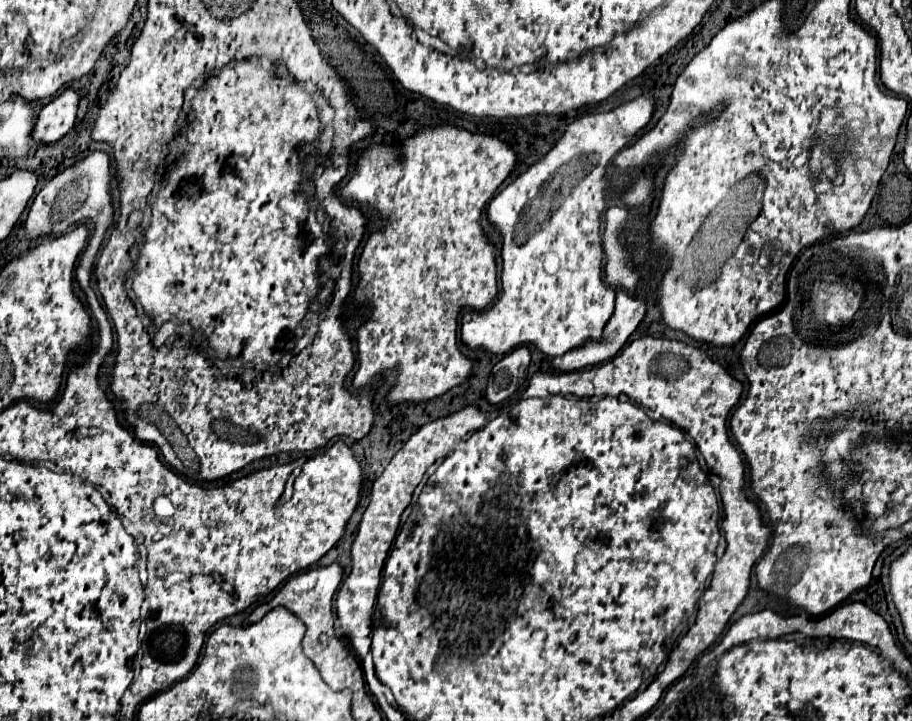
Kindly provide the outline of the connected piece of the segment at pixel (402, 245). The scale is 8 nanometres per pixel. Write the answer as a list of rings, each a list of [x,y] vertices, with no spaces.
[[[440,125],[440,127],[424,127],[418,131],[418,135],[412,135],[410,139],[406,139],[400,147],[390,147],[390,145],[372,145],[368,151],[362,153],[356,173],[352,175],[352,179],[342,187],[342,197],[344,199],[352,199],[358,201],[362,207],[374,207],[380,217],[386,221],[386,227],[382,231],[376,231],[368,237],[366,247],[362,251],[360,257],[360,275],[362,275],[362,283],[370,283],[372,285],[372,315],[362,317],[362,325],[358,329],[358,373],[354,377],[354,387],[364,387],[368,385],[370,379],[378,377],[378,373],[384,373],[388,369],[398,369],[398,385],[390,389],[388,393],[388,401],[390,403],[400,403],[400,401],[426,401],[432,399],[436,395],[446,393],[448,389],[452,389],[454,385],[460,385],[472,371],[472,361],[468,357],[464,357],[460,353],[458,347],[458,333],[456,333],[456,323],[458,323],[458,315],[462,309],[470,307],[470,309],[484,309],[488,307],[494,297],[498,295],[498,281],[496,281],[496,263],[494,263],[494,247],[486,241],[482,227],[480,227],[480,217],[482,217],[482,209],[490,203],[490,199],[494,197],[496,189],[502,185],[502,181],[508,177],[508,173],[514,169],[516,165],[516,153],[512,151],[510,145],[506,145],[504,141],[492,137],[492,135],[474,135],[468,133],[464,129],[452,127],[452,125]]]

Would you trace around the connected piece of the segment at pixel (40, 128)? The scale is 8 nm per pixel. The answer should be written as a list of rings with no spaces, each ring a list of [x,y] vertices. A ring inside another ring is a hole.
[[[66,89],[62,95],[54,97],[38,113],[36,125],[32,129],[32,139],[42,145],[52,145],[60,141],[74,125],[78,109],[78,95],[72,89]]]

